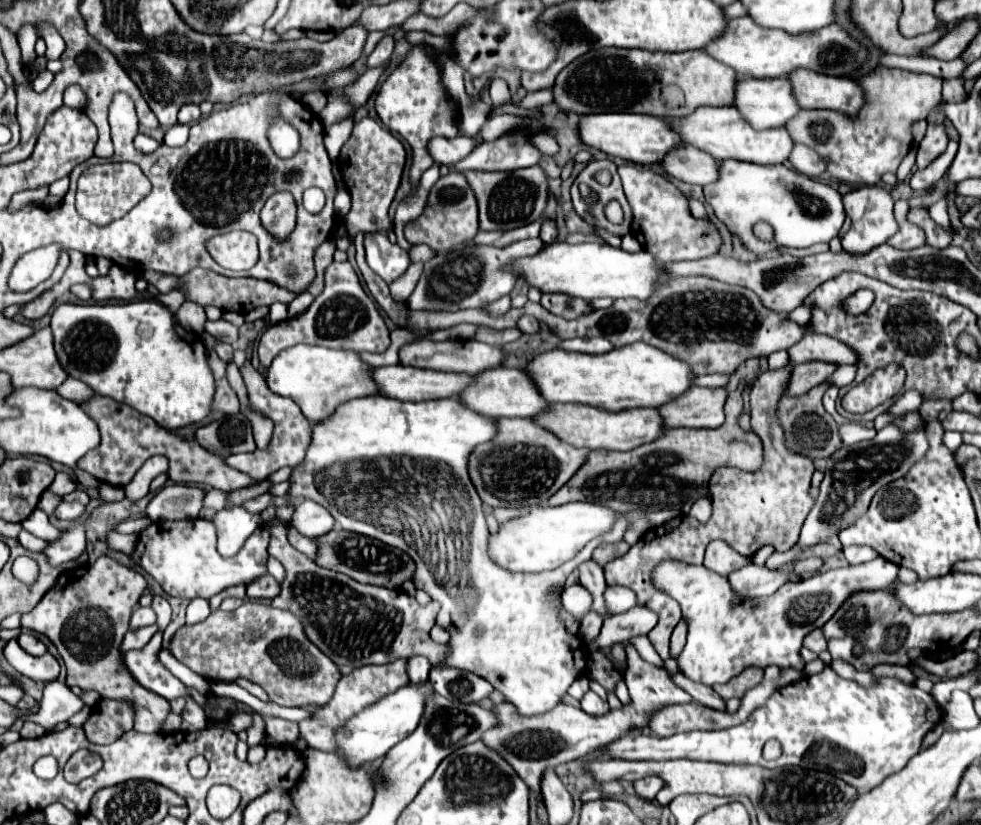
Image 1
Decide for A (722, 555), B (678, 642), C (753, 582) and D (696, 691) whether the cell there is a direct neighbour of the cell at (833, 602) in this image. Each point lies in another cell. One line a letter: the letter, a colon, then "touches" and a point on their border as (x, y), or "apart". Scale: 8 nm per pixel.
A: touches (713, 571)
B: touches (686, 636)
C: touches (761, 595)
D: touches (694, 680)

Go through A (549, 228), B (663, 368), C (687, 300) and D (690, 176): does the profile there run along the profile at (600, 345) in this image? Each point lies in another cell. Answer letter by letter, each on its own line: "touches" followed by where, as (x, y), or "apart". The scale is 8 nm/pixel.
A: apart
B: touches (584, 352)
C: touches (592, 337)
D: apart

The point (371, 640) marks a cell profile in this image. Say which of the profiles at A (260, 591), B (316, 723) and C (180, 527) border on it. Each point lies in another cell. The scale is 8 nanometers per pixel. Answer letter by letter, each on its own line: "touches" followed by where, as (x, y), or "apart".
A: touches (279, 592)
B: touches (378, 664)
C: touches (269, 532)

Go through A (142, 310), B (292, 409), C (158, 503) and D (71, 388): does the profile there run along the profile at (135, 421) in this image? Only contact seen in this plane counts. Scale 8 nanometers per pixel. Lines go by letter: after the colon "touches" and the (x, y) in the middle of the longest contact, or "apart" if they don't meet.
A: touches (137, 410)
B: touches (239, 470)
C: touches (186, 484)
D: touches (88, 400)

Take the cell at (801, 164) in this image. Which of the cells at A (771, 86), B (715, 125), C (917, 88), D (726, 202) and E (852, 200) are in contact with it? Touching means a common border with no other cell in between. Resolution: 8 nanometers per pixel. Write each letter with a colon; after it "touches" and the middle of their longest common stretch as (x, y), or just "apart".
A: apart
B: touches (790, 153)
C: touches (815, 152)
D: touches (803, 174)
E: apart

